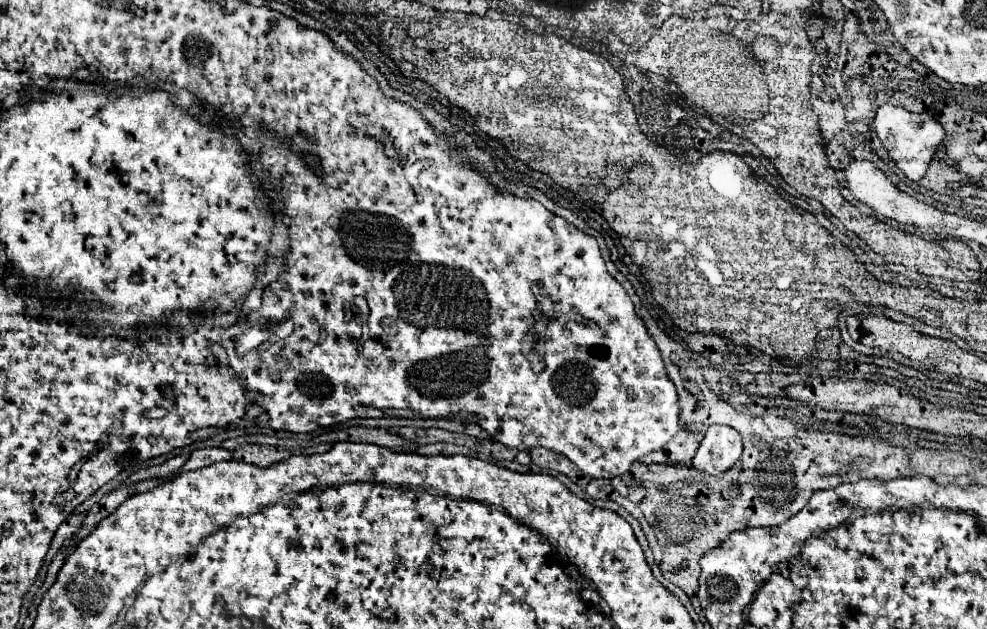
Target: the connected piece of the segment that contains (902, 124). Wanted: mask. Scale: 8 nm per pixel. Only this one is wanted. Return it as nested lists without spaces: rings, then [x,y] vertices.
[[[884,104],[876,110],[872,126],[874,126],[886,154],[890,156],[890,160],[912,182],[918,182],[926,174],[930,160],[944,138],[944,128],[932,116],[914,114],[914,112],[908,112],[900,106],[892,106],[892,104]]]

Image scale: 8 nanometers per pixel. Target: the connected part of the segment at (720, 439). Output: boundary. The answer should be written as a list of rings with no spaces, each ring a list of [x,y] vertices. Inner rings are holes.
[[[714,424],[706,430],[706,436],[700,442],[700,448],[692,460],[692,466],[696,466],[696,470],[704,474],[720,476],[734,466],[740,454],[742,454],[740,434],[730,426]]]

